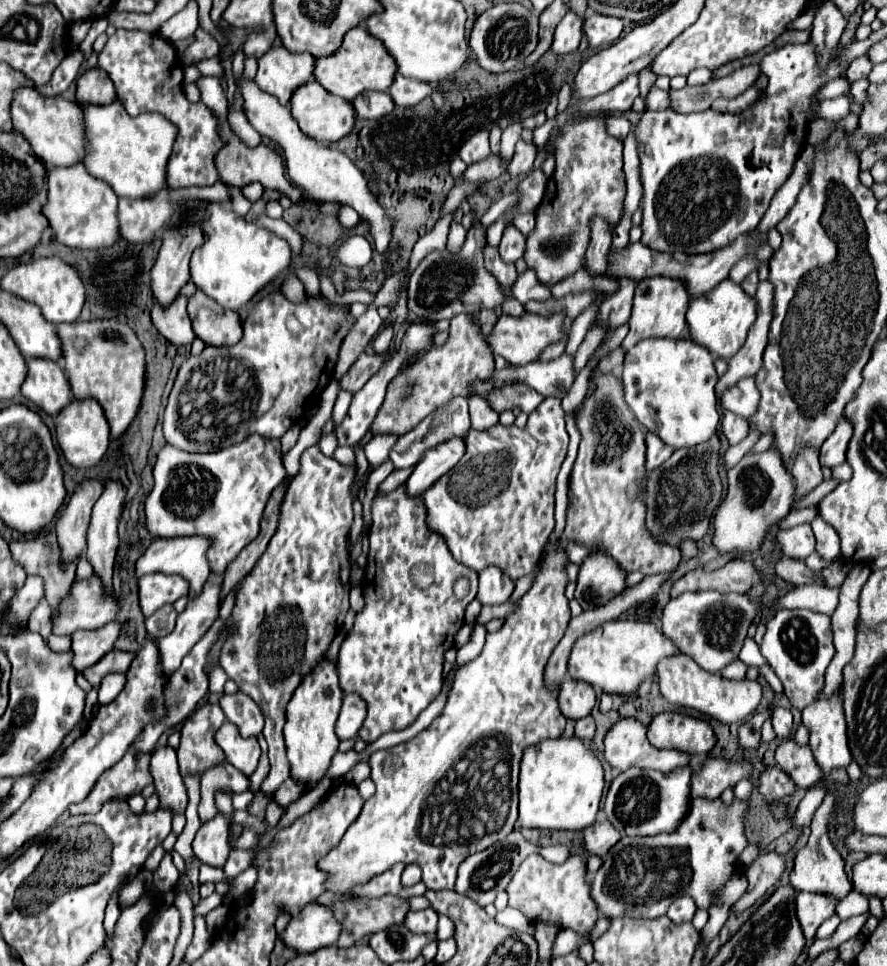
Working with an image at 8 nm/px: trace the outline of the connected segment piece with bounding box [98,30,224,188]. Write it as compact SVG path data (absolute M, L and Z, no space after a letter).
M116 30L98 54L98 68L108 72L116 86L116 96L130 116L158 112L178 126L178 138L168 166L170 188L212 186L220 180L214 164L218 150L224 146L218 134L218 118L202 100L198 104L186 100L182 90L182 60L168 40L140 30Z

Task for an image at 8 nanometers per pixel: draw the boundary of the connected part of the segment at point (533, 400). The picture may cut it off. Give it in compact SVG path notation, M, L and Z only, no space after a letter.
M512 382L512 384L500 386L500 388L492 388L482 398L498 414L512 410L512 408L520 408L522 412L530 414L542 402L542 396L536 390L532 390L530 386L526 386L524 382Z

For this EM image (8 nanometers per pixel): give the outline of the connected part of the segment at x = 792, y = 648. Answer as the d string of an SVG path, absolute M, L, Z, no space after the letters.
M804 608L780 610L766 624L766 634L760 644L760 652L782 680L784 694L792 702L792 706L804 710L808 704L816 700L818 692L822 690L826 666L834 658L830 616Z

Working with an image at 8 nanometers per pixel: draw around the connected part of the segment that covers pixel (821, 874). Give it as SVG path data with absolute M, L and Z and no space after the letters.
M828 790L822 806L816 810L816 816L812 820L812 834L810 834L808 844L804 848L800 848L794 856L794 866L792 866L792 872L790 872L790 884L800 892L834 894L834 898L842 900L852 890L852 884L850 884L850 880L844 872L844 860L838 854L838 850L832 846L832 842L828 838L828 828L826 828L828 816L836 808L836 800L838 800L836 790Z

